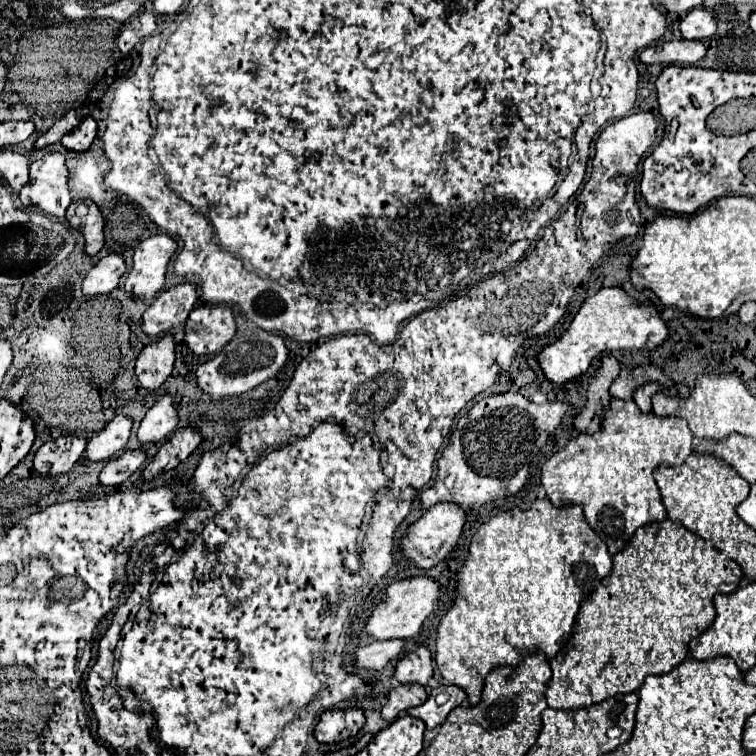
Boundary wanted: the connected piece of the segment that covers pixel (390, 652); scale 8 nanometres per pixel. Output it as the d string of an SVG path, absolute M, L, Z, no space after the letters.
M395 639L395 641L373 641L367 647L359 647L353 655L353 663L361 669L369 669L369 671L379 671L383 669L391 659L399 657L403 651L405 641Z

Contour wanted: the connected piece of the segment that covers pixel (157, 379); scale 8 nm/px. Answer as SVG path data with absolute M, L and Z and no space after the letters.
M165 335L149 343L137 359L135 375L145 389L159 389L171 375L175 363L175 339Z

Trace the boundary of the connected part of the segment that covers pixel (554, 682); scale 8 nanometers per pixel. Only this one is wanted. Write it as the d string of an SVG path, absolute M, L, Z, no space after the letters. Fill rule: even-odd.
M665 519L665 521L659 521L659 523L649 523L645 527L639 527L635 531L635 535L629 539L629 543L619 553L613 555L613 569L611 569L611 573L607 577L603 577L601 585L591 595L587 595L581 601L581 609L577 613L577 621L575 621L573 635L571 635L569 643L565 643L565 647L553 659L549 659L553 675L551 675L551 679L547 683L547 689L545 689L547 705L551 709L581 709L581 707L589 707L589 705L601 703L603 699L613 697L617 693L633 693L633 691L637 691L647 675L663 675L663 673L671 671L671 667L679 665L687 657L689 641L695 639L699 633L703 633L709 627L709 623L715 619L715 607L713 607L715 593L735 591L739 587L741 579L743 579L743 571L741 571L741 567L735 561L729 561L729 557L723 555L719 549L715 549L713 543L709 543L709 541L693 535L679 521Z

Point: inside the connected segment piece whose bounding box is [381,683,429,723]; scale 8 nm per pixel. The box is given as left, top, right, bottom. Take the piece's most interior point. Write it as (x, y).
(402, 697)

